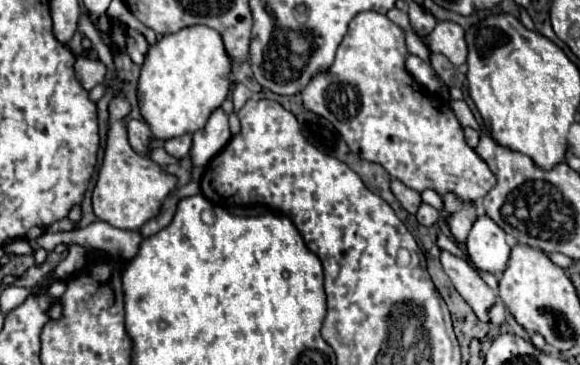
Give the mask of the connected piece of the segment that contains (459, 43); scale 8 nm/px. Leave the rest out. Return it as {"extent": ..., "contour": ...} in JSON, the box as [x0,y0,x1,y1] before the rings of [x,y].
{"extent":[427,21,467,67],"contour":[[[437,21],[435,29],[427,35],[427,45],[431,53],[445,55],[457,67],[465,63],[467,57],[465,29],[453,21]]]}

